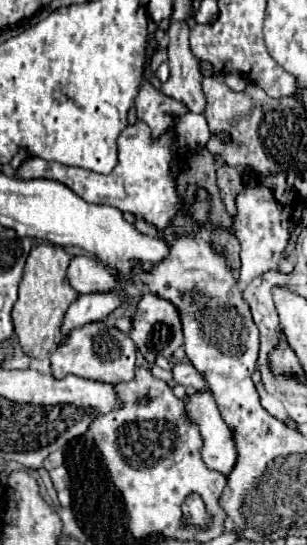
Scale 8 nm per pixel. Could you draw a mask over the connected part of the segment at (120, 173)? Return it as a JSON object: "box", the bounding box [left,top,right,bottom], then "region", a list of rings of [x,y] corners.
{"box":[19,120,211,230],"region":[[[137,120],[135,124],[129,124],[117,140],[119,146],[119,164],[117,168],[101,176],[97,172],[85,170],[85,168],[69,168],[61,166],[59,162],[49,162],[43,158],[27,158],[21,168],[19,168],[19,178],[21,180],[35,180],[35,178],[45,178],[45,180],[55,180],[71,188],[79,198],[91,204],[107,204],[123,212],[131,212],[135,218],[145,220],[147,224],[155,226],[157,230],[165,230],[171,226],[171,220],[179,212],[187,212],[189,218],[197,224],[207,224],[209,222],[209,204],[211,204],[211,194],[205,188],[197,188],[193,200],[185,202],[181,194],[175,188],[175,178],[171,176],[171,162],[175,160],[175,132],[167,130],[165,134],[153,138],[151,128],[143,122]]]}

